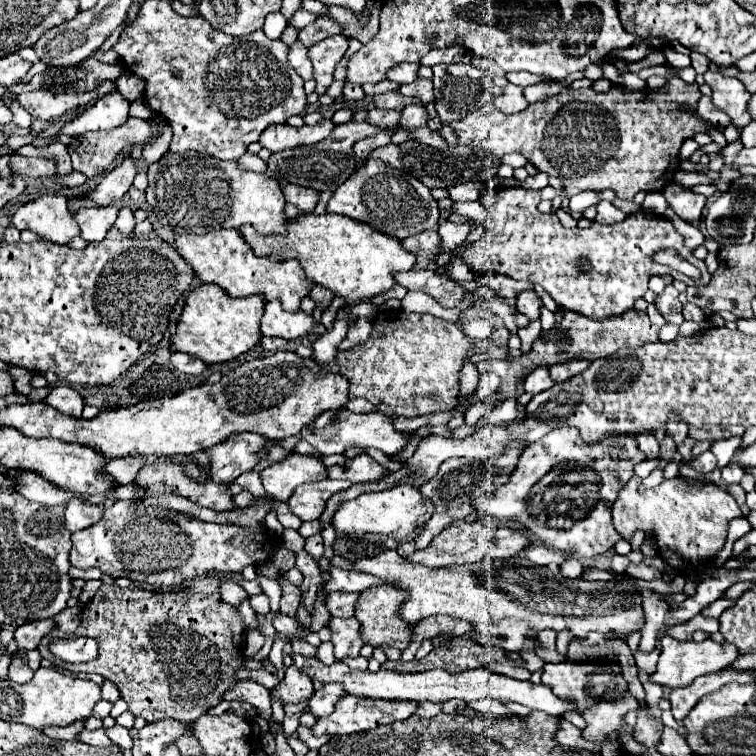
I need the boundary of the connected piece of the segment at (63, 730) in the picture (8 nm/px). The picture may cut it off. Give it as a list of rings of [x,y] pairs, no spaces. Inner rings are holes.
[[[76,721],[76,725],[72,725],[72,727],[48,727],[48,729],[42,729],[42,733],[52,739],[68,741],[68,739],[76,739],[76,733],[80,733],[82,729],[84,729],[84,723]]]

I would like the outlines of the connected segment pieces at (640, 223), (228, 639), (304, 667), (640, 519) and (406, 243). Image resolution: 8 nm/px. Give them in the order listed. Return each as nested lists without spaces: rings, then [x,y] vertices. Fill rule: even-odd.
[[[498,187],[486,189],[484,193],[482,205],[496,213],[490,215],[490,219],[496,221],[484,223],[482,239],[472,243],[468,251],[462,253],[462,261],[472,273],[478,275],[500,273],[512,279],[528,279],[542,285],[542,289],[568,311],[600,321],[632,309],[634,301],[648,291],[648,275],[654,265],[650,255],[664,247],[674,247],[686,261],[702,271],[702,277],[698,281],[690,279],[690,285],[708,285],[710,281],[704,261],[698,261],[692,251],[686,249],[684,237],[674,229],[672,221],[652,211],[638,211],[614,225],[594,223],[590,229],[564,229],[554,213],[542,215],[536,209],[540,201],[538,191],[524,187]],[[582,257],[586,257],[592,265],[588,273],[580,273],[576,269],[576,261]]]
[[[196,577],[186,589],[172,593],[154,593],[144,589],[120,589],[116,585],[102,585],[96,597],[82,607],[82,623],[76,637],[92,637],[98,641],[98,657],[80,663],[80,673],[98,673],[112,681],[120,697],[128,703],[128,711],[144,717],[148,723],[160,719],[178,719],[194,723],[210,705],[220,703],[226,689],[236,683],[234,671],[244,663],[244,625],[238,609],[220,601],[220,581],[214,577]]]
[[[294,655],[294,665],[306,673],[310,679],[322,681],[322,683],[330,683],[330,681],[338,681],[344,685],[346,693],[356,695],[356,697],[372,697],[372,699],[406,699],[406,701],[448,701],[448,699],[460,699],[460,701],[478,701],[478,699],[498,699],[500,703],[506,701],[516,701],[522,703],[530,709],[538,709],[544,711],[552,717],[562,717],[564,713],[570,711],[578,711],[578,707],[574,705],[574,701],[566,701],[560,699],[552,693],[550,687],[546,685],[536,685],[532,681],[518,681],[518,679],[510,679],[506,675],[498,675],[488,671],[486,667],[478,667],[478,669],[468,669],[468,671],[460,671],[460,673],[450,673],[446,669],[430,669],[430,671],[422,671],[422,673],[398,673],[398,671],[390,671],[390,669],[380,669],[378,673],[370,673],[370,671],[354,671],[350,669],[346,663],[336,661],[330,667],[320,663],[316,657],[302,657],[302,655]]]
[[[634,475],[624,485],[612,509],[614,527],[626,541],[632,539],[636,529],[644,529],[646,533],[654,529],[654,535],[648,537],[658,543],[662,561],[680,569],[682,573],[700,571],[704,565],[708,565],[726,543],[728,523],[740,515],[742,511],[730,493],[722,491],[714,483],[684,477],[674,477],[662,481],[658,487],[644,489],[640,485],[640,477]]]
[[[428,229],[428,231],[422,231],[422,233],[416,233],[416,235],[410,235],[406,239],[400,241],[402,249],[406,249],[408,253],[416,255],[416,263],[414,263],[414,269],[426,269],[428,267],[428,255],[436,253],[438,247],[440,247],[440,237],[434,229]]]

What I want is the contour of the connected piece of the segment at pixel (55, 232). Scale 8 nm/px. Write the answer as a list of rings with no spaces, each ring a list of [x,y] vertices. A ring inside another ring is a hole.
[[[48,195],[22,205],[14,213],[12,225],[18,231],[28,229],[54,245],[68,245],[76,235],[80,235],[78,223],[70,215],[66,197],[62,195]]]

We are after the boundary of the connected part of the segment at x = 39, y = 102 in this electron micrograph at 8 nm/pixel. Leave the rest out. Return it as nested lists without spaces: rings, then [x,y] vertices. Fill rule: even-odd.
[[[105,81],[90,93],[62,93],[62,95],[54,97],[48,91],[32,91],[32,93],[12,95],[12,99],[18,101],[32,117],[48,123],[74,107],[84,105],[113,91],[115,84],[115,81]]]

